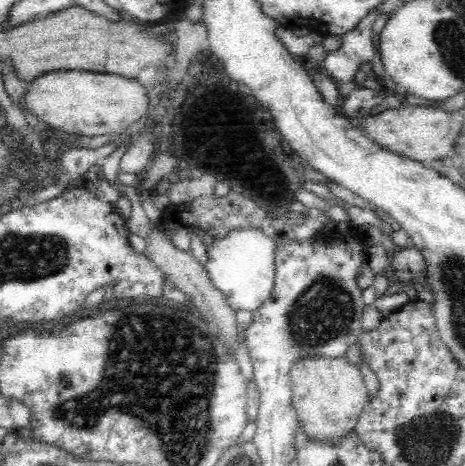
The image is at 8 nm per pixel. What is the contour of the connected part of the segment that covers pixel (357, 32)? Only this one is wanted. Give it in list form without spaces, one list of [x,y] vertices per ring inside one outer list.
[[[380,5],[368,16],[362,18],[356,28],[342,33],[342,45],[335,51],[328,51],[322,59],[323,70],[330,75],[338,85],[352,82],[353,76],[364,62],[373,58],[372,33],[373,20],[380,14]]]

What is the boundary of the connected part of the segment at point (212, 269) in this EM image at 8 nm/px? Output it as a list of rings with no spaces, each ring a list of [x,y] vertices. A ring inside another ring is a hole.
[[[237,229],[224,238],[204,243],[208,260],[204,268],[212,285],[226,298],[232,310],[253,312],[271,296],[275,284],[275,242],[260,229]]]

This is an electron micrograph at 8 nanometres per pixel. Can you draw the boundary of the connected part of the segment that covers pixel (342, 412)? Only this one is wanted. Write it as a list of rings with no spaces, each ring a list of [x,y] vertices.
[[[300,355],[290,368],[292,408],[308,439],[337,439],[357,426],[368,401],[368,389],[359,367],[346,358],[326,355]]]

